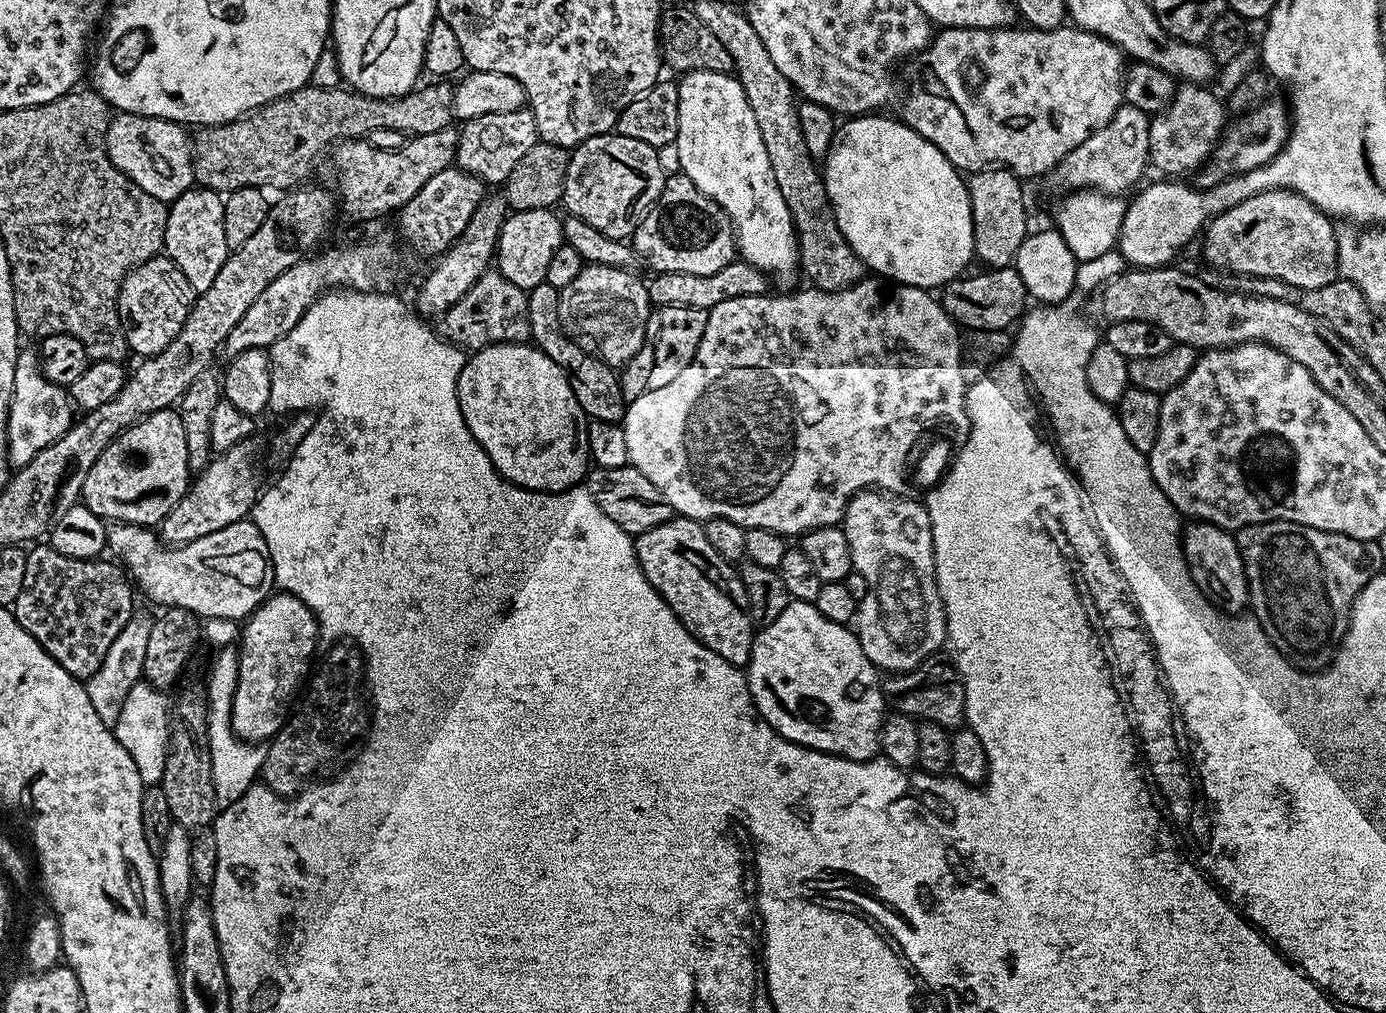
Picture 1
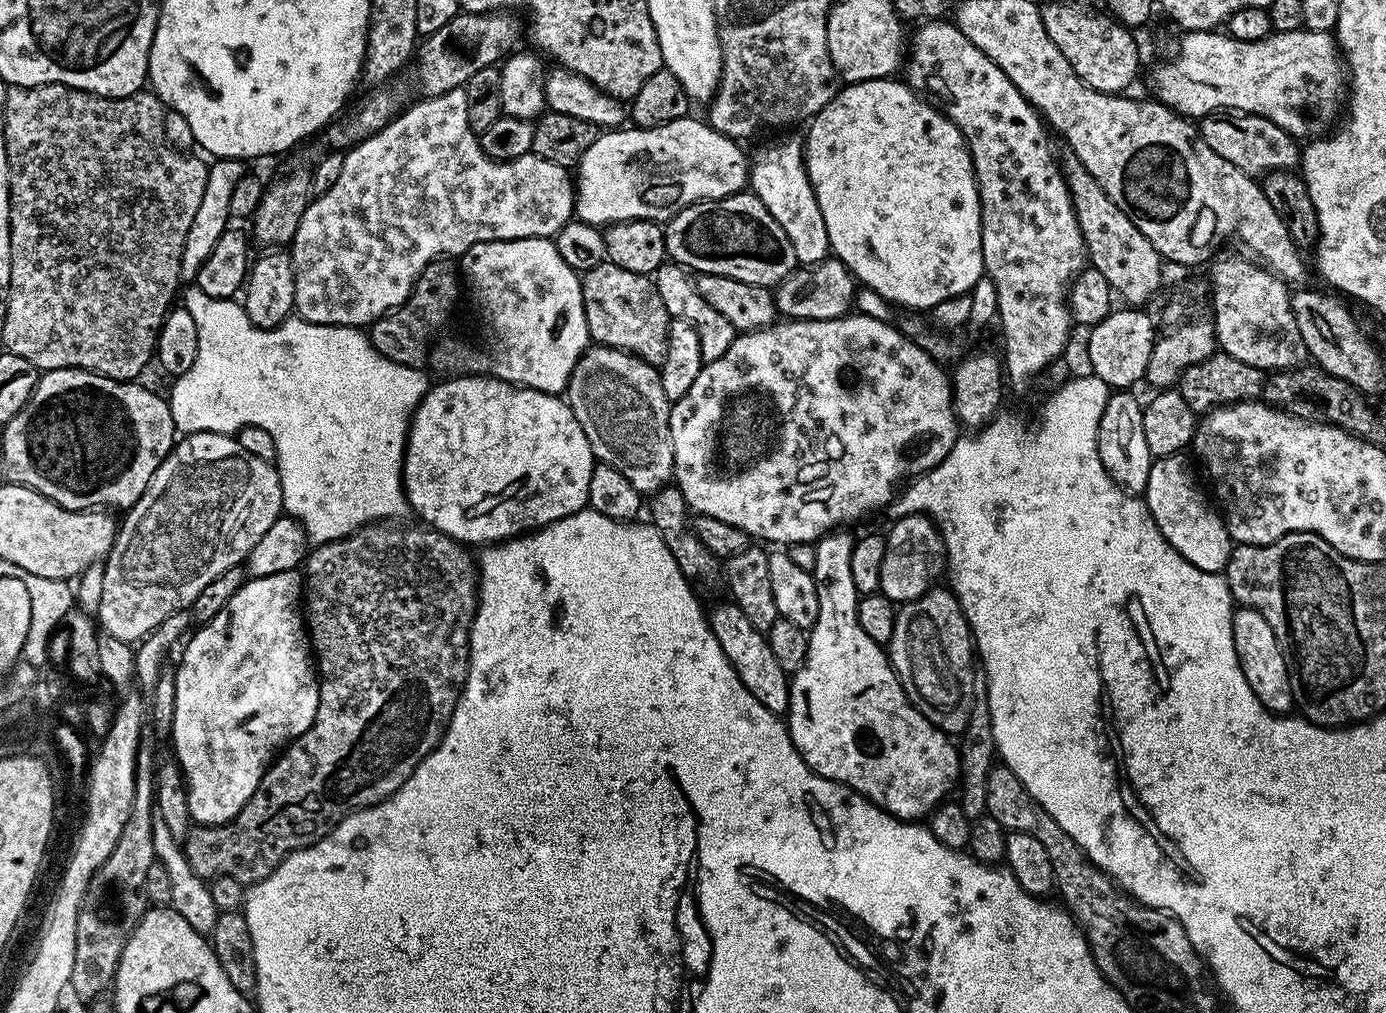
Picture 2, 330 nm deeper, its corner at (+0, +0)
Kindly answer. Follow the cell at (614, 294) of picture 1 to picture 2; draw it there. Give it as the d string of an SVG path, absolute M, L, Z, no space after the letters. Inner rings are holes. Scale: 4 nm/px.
M589 346L584 349L568 379L566 399L572 408L578 426L586 430L586 438L592 447L592 455L601 464L614 466L642 494L657 492L665 487L674 476L674 450L670 434L672 409L662 390L660 370L657 365L648 364L641 356L623 352L617 348Z

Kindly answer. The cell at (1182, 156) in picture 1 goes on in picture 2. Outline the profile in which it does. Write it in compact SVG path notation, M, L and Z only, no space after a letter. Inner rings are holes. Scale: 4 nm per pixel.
M1221 253L1209 267L1217 347L1232 358L1264 371L1299 368L1309 354L1294 318L1289 285L1263 265L1246 258Z

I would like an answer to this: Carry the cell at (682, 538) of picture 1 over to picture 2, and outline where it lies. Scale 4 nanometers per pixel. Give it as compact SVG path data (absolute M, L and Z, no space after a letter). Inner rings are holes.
M731 602L720 604L710 612L710 630L718 646L722 646L722 654L726 654L730 666L734 666L742 686L746 686L746 690L750 690L750 694L754 694L754 698L758 698L758 702L766 706L766 710L777 714L787 713L790 676L782 670L782 666L778 666L774 654L770 654L767 635L754 630L754 626L750 626L746 619L746 614L742 614L740 607Z

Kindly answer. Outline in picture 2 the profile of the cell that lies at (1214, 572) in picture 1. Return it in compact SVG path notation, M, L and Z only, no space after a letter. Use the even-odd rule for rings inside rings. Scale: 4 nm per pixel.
M1243 606L1233 611L1232 649L1238 654L1238 662L1242 666L1242 674L1250 690L1254 690L1258 702L1262 702L1265 710L1277 714L1291 713L1294 701L1286 670L1286 658L1282 654L1282 646L1278 646L1278 638L1274 638L1274 630L1270 630L1262 614L1258 614L1253 608Z

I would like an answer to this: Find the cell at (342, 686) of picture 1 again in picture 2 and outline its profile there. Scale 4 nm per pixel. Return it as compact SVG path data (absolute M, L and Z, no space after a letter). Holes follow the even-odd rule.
M377 522L377 523L374 523L374 524L369 524L369 525L367 525L367 526L365 526L365 527L363 527L363 528L358 528L358 529L356 529L356 531L355 531L355 532L353 532L353 533L352 533L352 535L350 535L350 536L345 536L345 537L344 537L344 539L343 539L343 540L332 540L332 541L331 541L331 542L329 542L329 544L318 544L318 545L315 545L315 547L313 547L313 548L312 548L312 549L311 549L311 551L309 551L309 552L308 552L308 553L307 553L307 556L306 556L306 563L305 563L305 564L304 564L304 565L303 565L303 568L302 568L302 576L303 576L303 580L302 580L302 588L303 588L303 591L304 591L304 592L305 592L305 593L306 593L306 627L307 627L307 630L308 630L308 635L309 635L309 637L310 637L310 647L311 647L311 649L312 649L312 651L313 651L313 653L314 653L314 660L315 660L315 663L316 663L316 664L317 664L317 665L318 665L318 683L319 683L319 685L320 685L320 701L319 701L319 702L318 702L318 710L317 710L317 711L316 711L316 713L315 713L315 714L314 714L314 722L313 722L313 723L312 723L312 725L311 725L311 726L310 726L310 730L306 730L306 734L302 734L302 735L301 735L301 736L300 736L300 737L299 737L299 738L298 738L298 739L297 739L297 740L294 740L294 741L292 741L292 743L291 743L291 744L289 744L289 745L288 745L288 747L287 747L287 748L285 748L285 749L284 749L284 751L283 751L283 752L281 752L281 753L280 753L280 755L279 755L279 756L277 756L277 757L275 757L275 759L273 759L273 760L272 760L272 761L271 761L271 763L269 763L269 765L268 765L268 767L267 767L267 769L266 769L266 771L265 771L265 774L264 774L264 776L263 776L263 778L261 778L261 779L260 779L260 781L259 781L259 782L258 782L258 790L254 790L254 794L250 794L250 802L246 802L246 806L242 806L242 810L241 810L241 811L240 811L240 813L239 813L239 814L237 814L237 816L235 816L235 817L234 817L234 819L232 819L232 820L231 820L231 821L230 821L230 822L226 822L226 823L225 823L225 824L220 824L220 825L204 825L204 824L196 824L196 825L195 825L195 826L192 826L192 827L189 827L189 829L188 829L188 834L187 834L187 836L185 836L185 837L184 837L184 839L183 839L183 841L182 841L182 847L183 847L183 849L184 849L184 857L185 857L185 858L186 858L186 862L187 862L187 863L188 863L188 865L189 865L189 866L190 866L190 870L194 870L194 874L198 874L198 875L199 875L199 876L200 876L200 877L201 877L201 878L202 878L202 879L203 879L203 880L205 880L205 881L206 881L206 882L211 882L211 881L213 881L213 880L215 880L215 879L216 879L216 877L217 877L217 876L229 876L229 877L230 877L230 878L238 878L238 882L239 882L239 883L240 883L240 884L243 884L243 885L245 885L245 886L251 886L251 885L254 885L254 884L258 884L258 883L260 883L260 881L262 881L262 880L265 880L265 878L266 878L266 877L267 877L267 876L268 876L268 875L269 875L269 874L271 874L271 872L273 872L273 871L274 871L274 869L276 869L276 867L277 867L277 866L278 866L278 865L279 865L279 864L281 864L281 863L282 863L282 862L283 862L283 861L284 861L284 859L285 859L285 858L287 858L287 857L288 857L288 856L289 856L289 855L290 855L290 853L292 853L292 852L297 852L297 851L298 851L298 849L300 849L300 848L308 848L308 847L309 847L309 846L310 846L310 845L311 845L311 844L313 844L313 843L314 843L314 842L318 842L318 841L319 841L319 840L320 840L320 839L321 839L321 838L322 838L322 837L323 837L323 836L329 836L329 834L330 834L330 833L332 833L332 831L333 831L333 830L334 830L334 826L338 826L338 822L342 822L342 821L343 821L343 820L344 820L344 819L346 819L346 817L348 817L348 815L350 815L350 813L351 813L351 812L357 812L357 810L358 810L358 809L359 809L359 808L369 808L369 806L371 806L371 805L372 805L372 804L377 804L377 803L378 803L378 802L382 802L382 801L383 801L383 800L389 800L389 798L390 798L390 797L392 797L392 796L393 796L393 794L394 794L394 793L395 793L395 792L397 792L397 790L398 790L398 789L399 789L399 788L400 788L400 787L401 787L401 786L402 786L402 782L406 782L406 778L410 778L410 774L414 774L414 770L415 770L415 769L416 769L416 767L418 767L418 765L420 765L420 764L421 764L421 762L423 762L423 760L424 760L424 759L426 759L426 757L428 757L428 756L429 756L429 755L430 755L430 754L431 754L431 753L432 753L432 749L434 749L434 748L437 748L437 747L438 747L438 746L439 746L439 745L440 745L440 739L441 739L441 738L442 738L442 737L444 737L444 732L445 732L445 731L446 731L446 730L447 730L447 729L448 729L448 723L449 723L449 722L450 722L450 718L451 718L451 717L452 717L452 715L453 715L453 714L454 714L454 710L455 710L455 709L456 709L456 703L457 703L457 702L458 702L458 698L459 698L459 697L460 697L460 691L461 691L461 690L463 690L463 688L464 688L464 683L465 683L465 682L466 682L466 680L467 680L467 679L468 679L468 631L469 631L469 630L470 630L470 629L471 629L471 628L472 628L472 620L473 620L473 619L474 619L474 617L475 617L475 616L476 616L476 601L477 601L477 599L478 599L478 568L477 568L477 565L476 565L476 564L475 564L475 563L474 563L474 556L471 556L471 554L470 554L470 553L468 553L468 552L471 552L471 551L469 551L469 549L468 549L468 548L467 548L467 547L465 547L465 545L463 545L463 544L461 544L461 543L460 543L460 541L459 541L459 540L452 540L452 539L451 539L451 538L450 538L450 537L448 537L448 536L443 536L443 535L442 535L442 534L441 534L441 532L437 532L437 531L435 531L435 530L433 530L433 529L431 529L431 528L429 528L429 527L427 527L427 526L419 526L419 527L420 527L420 528L392 528L392 527L396 527L396 526L389 526L389 525L388 525L388 524L387 524L387 523L384 523L384 522Z

